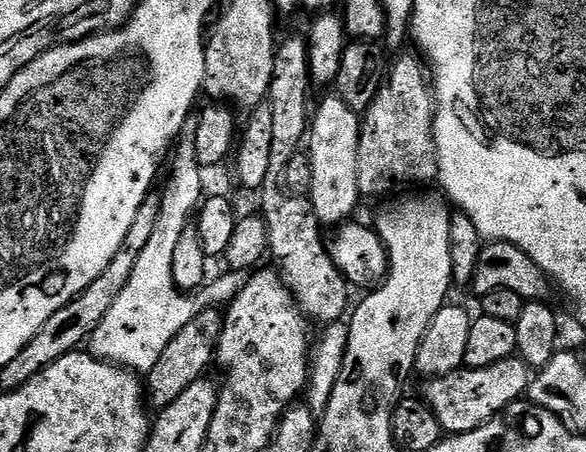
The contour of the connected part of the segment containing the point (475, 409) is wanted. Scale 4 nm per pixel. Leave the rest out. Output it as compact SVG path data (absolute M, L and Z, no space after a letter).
M520 356L500 359L492 367L461 368L443 377L431 377L425 382L424 399L440 419L442 429L450 435L471 433L476 427L488 423L515 401L527 396L532 380L532 369Z

